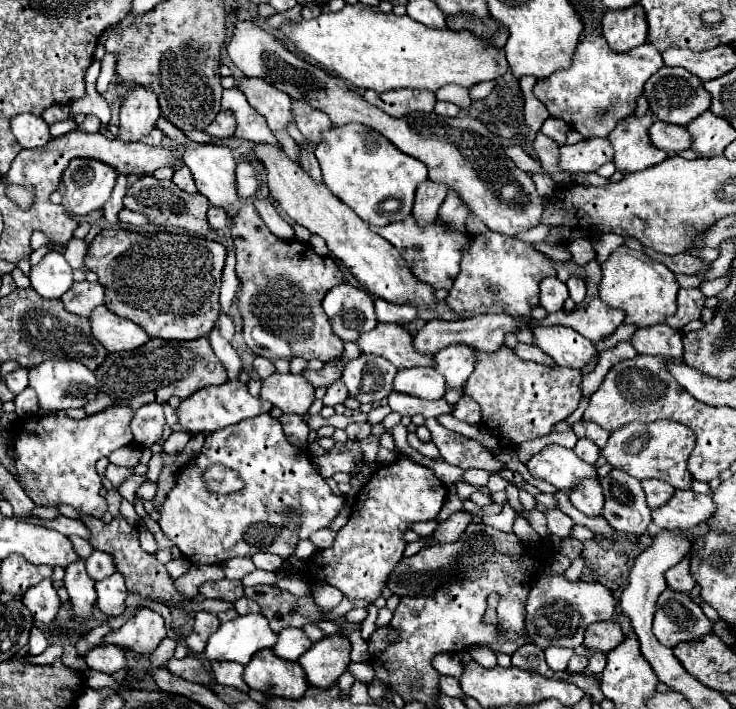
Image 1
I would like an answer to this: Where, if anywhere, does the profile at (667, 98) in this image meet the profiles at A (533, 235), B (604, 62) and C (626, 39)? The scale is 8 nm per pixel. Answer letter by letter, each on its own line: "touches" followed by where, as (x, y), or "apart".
A: apart
B: touches (652, 75)
C: apart

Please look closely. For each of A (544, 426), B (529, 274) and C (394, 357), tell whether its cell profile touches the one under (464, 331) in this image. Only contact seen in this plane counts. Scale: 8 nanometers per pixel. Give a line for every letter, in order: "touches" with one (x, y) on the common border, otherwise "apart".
A: touches (488, 353)
B: touches (496, 313)
C: touches (418, 349)

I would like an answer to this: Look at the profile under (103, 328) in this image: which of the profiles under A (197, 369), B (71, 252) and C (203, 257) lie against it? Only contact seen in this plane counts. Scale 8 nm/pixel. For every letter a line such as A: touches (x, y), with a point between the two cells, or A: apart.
A: touches (129, 350)
B: apart
C: touches (127, 319)

